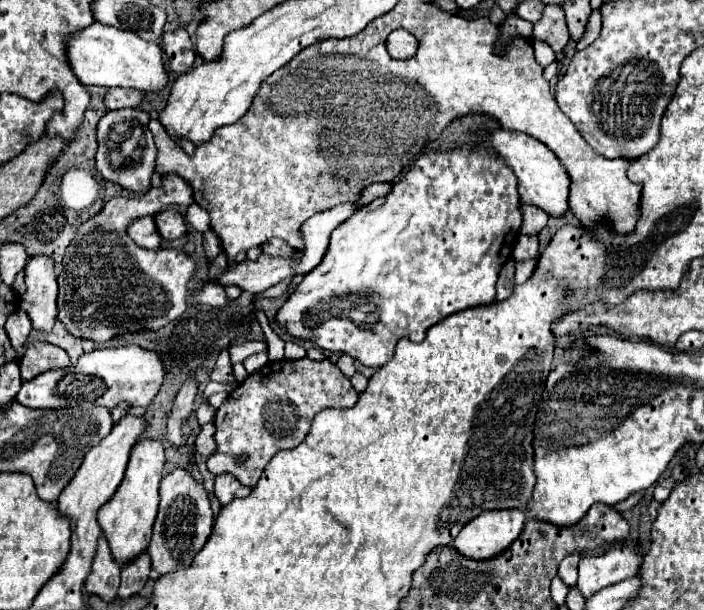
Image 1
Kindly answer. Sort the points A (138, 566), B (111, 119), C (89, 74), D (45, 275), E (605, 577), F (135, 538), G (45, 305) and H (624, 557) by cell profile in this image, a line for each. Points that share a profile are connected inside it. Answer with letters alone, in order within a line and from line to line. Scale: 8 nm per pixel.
A
B
C
D G
E H
F

